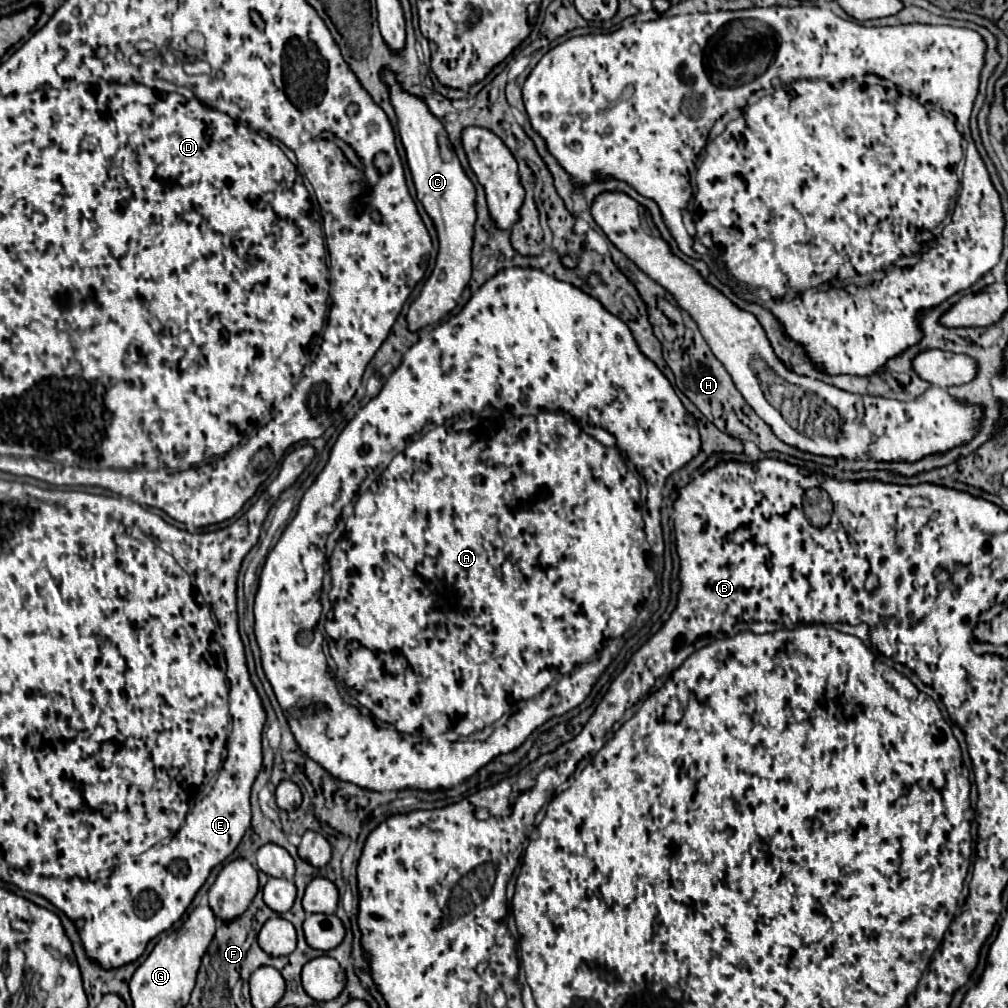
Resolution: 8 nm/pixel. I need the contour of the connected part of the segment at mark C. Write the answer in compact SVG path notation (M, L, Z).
M383 72L383 80L391 92L391 104L399 118L399 136L407 152L407 164L413 174L417 198L435 224L439 236L439 254L435 270L425 282L419 298L409 306L407 322L409 330L419 330L427 324L441 320L461 300L461 292L471 278L471 242L475 226L475 186L463 172L455 150L447 138L443 124L423 106L423 100L407 94L395 82L391 72Z

